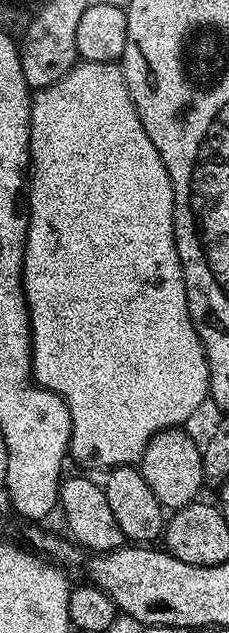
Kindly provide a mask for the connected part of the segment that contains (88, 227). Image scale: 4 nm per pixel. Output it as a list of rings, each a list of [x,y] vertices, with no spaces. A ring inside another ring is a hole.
[[[83,62],[70,67],[70,71],[62,77],[59,82],[46,86],[33,95],[30,103],[30,164],[32,177],[28,182],[28,217],[30,223],[26,229],[26,251],[22,261],[22,287],[26,293],[26,307],[30,313],[30,364],[35,383],[46,390],[51,390],[60,395],[68,404],[68,412],[72,420],[72,432],[70,433],[69,457],[74,458],[82,466],[132,466],[141,463],[148,444],[162,430],[172,430],[181,427],[205,402],[208,402],[210,393],[210,369],[204,352],[204,344],[196,332],[196,328],[190,319],[188,312],[188,300],[186,299],[186,281],[182,275],[180,256],[174,239],[174,189],[172,180],[168,176],[168,168],[164,168],[164,160],[160,160],[160,152],[156,152],[156,144],[148,140],[148,132],[144,132],[144,124],[140,124],[140,116],[132,104],[132,96],[128,92],[128,84],[124,80],[124,72],[118,62]]]

